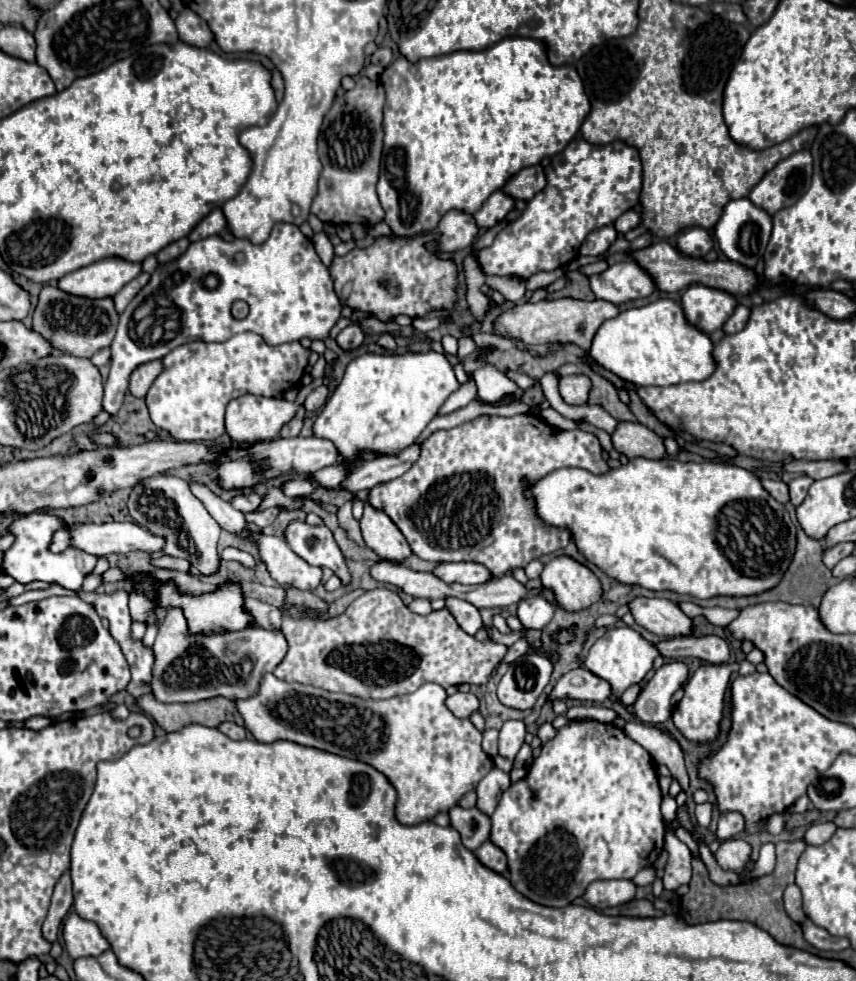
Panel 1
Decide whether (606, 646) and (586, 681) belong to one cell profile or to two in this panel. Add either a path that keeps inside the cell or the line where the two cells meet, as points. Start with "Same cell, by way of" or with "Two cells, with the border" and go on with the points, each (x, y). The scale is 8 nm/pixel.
Two cells, with the border (582, 666), (586, 667), (596, 676), (607, 680), (607, 683), (611, 684), (611, 691), (613, 691), (614, 697)

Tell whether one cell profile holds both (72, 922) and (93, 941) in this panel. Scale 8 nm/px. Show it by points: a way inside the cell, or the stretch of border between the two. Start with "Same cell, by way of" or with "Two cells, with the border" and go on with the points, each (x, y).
Same cell, by way of (94, 935)

